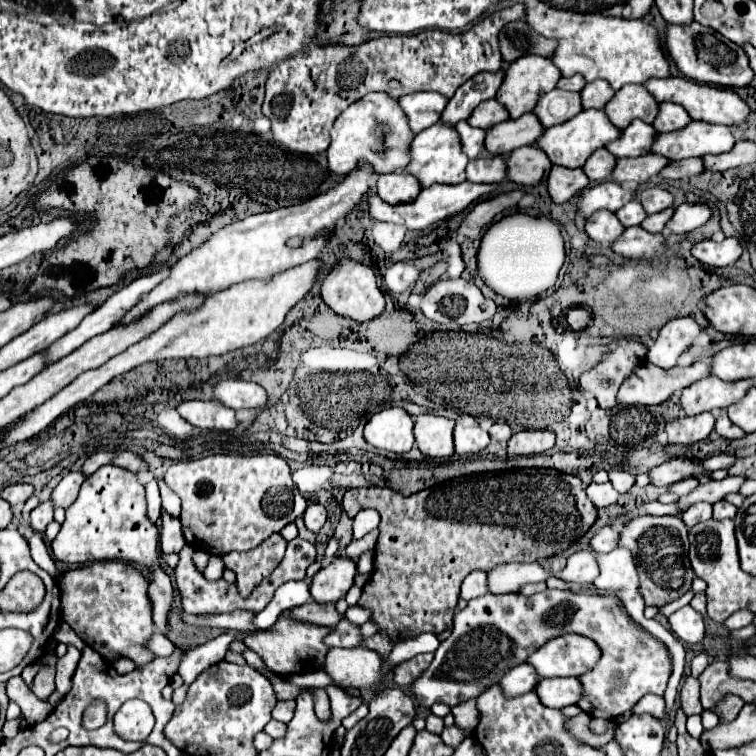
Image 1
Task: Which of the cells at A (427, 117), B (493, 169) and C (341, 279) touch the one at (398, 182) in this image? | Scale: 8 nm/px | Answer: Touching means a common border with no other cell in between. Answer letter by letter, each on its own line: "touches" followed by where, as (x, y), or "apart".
A: apart
B: apart
C: apart

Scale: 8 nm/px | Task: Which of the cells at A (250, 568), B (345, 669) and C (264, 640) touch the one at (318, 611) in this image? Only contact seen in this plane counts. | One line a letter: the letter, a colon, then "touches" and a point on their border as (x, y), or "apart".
A: apart
B: apart
C: touches (308, 621)

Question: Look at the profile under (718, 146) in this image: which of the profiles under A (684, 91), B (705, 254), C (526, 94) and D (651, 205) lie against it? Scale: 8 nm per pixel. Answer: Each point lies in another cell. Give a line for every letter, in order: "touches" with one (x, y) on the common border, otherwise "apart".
A: touches (711, 123)
B: apart
C: apart
D: apart

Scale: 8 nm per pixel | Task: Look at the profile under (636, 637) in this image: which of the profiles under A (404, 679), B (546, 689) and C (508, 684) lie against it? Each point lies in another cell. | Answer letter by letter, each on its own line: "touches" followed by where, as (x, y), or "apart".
A: touches (423, 671)
B: touches (581, 690)
C: touches (509, 670)

